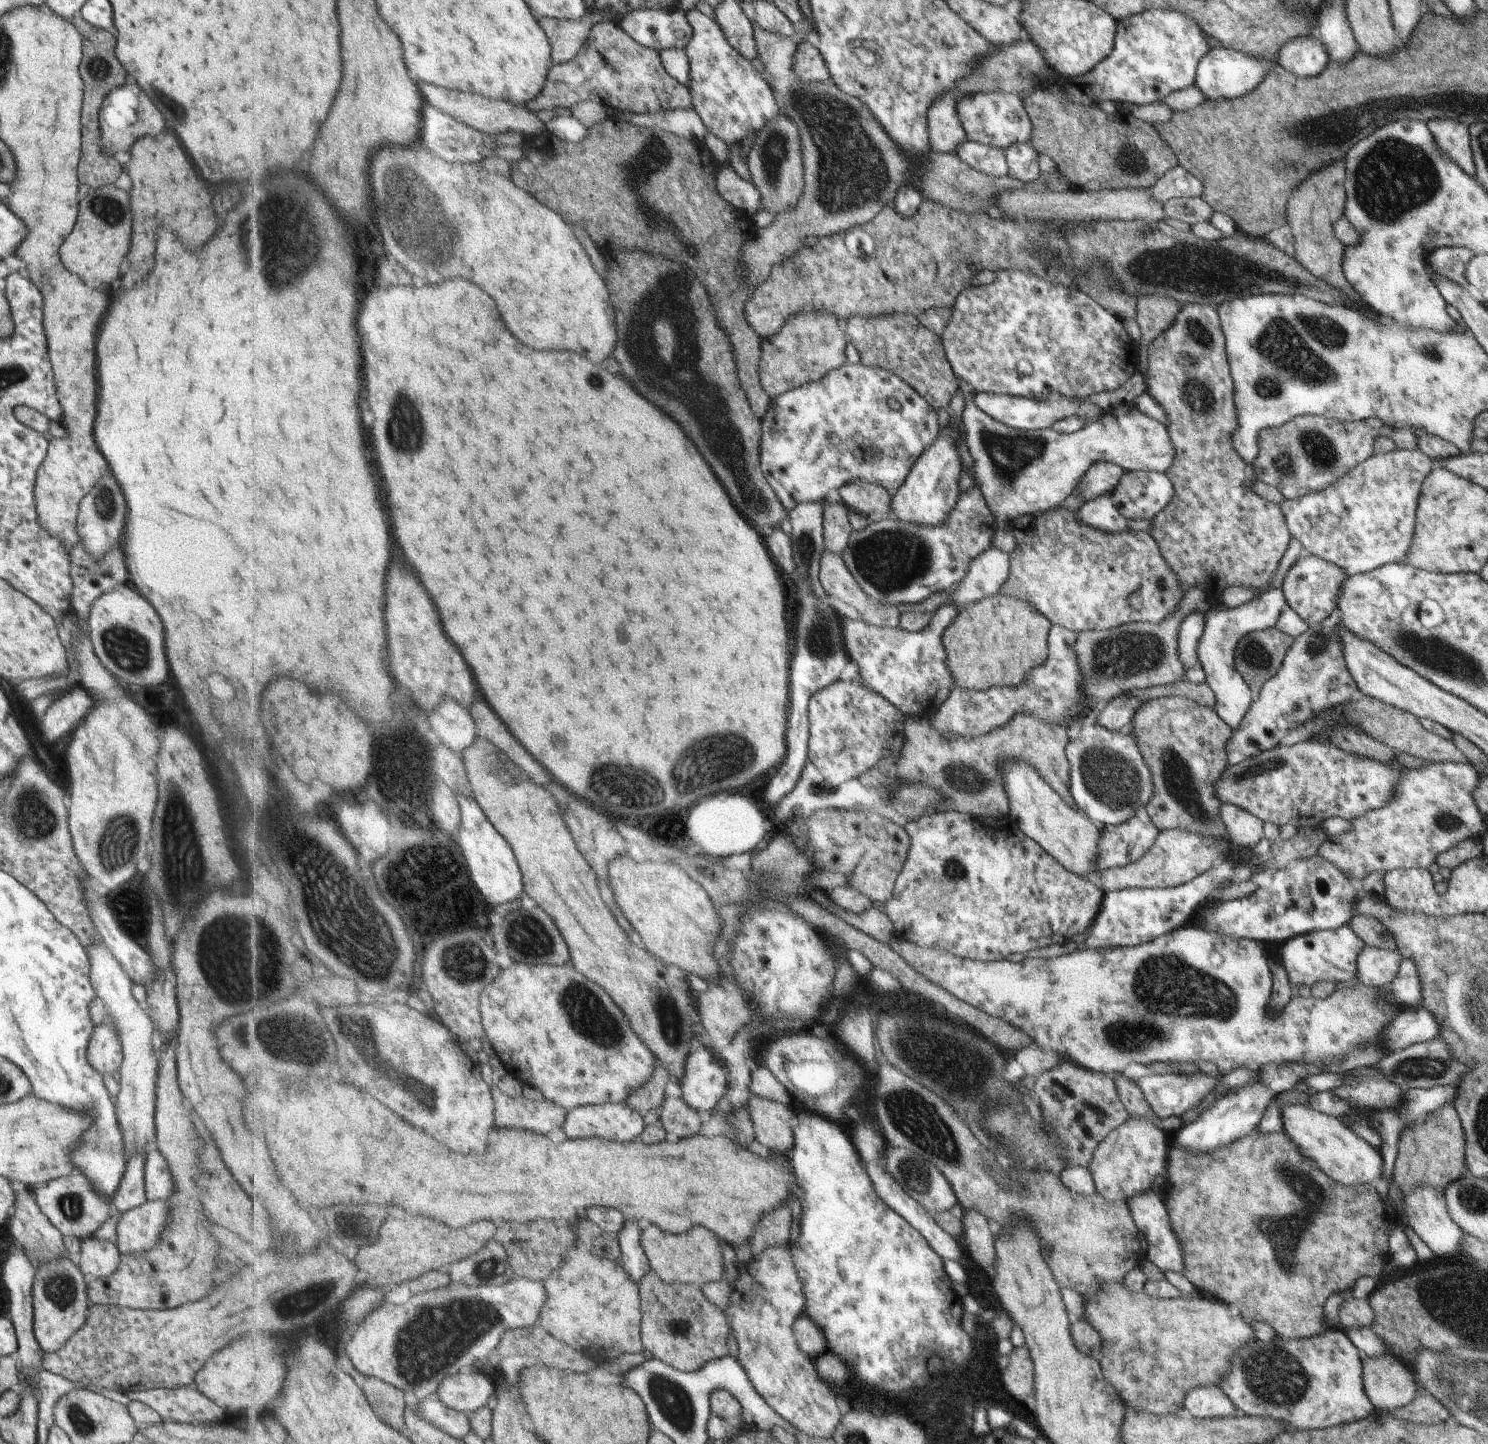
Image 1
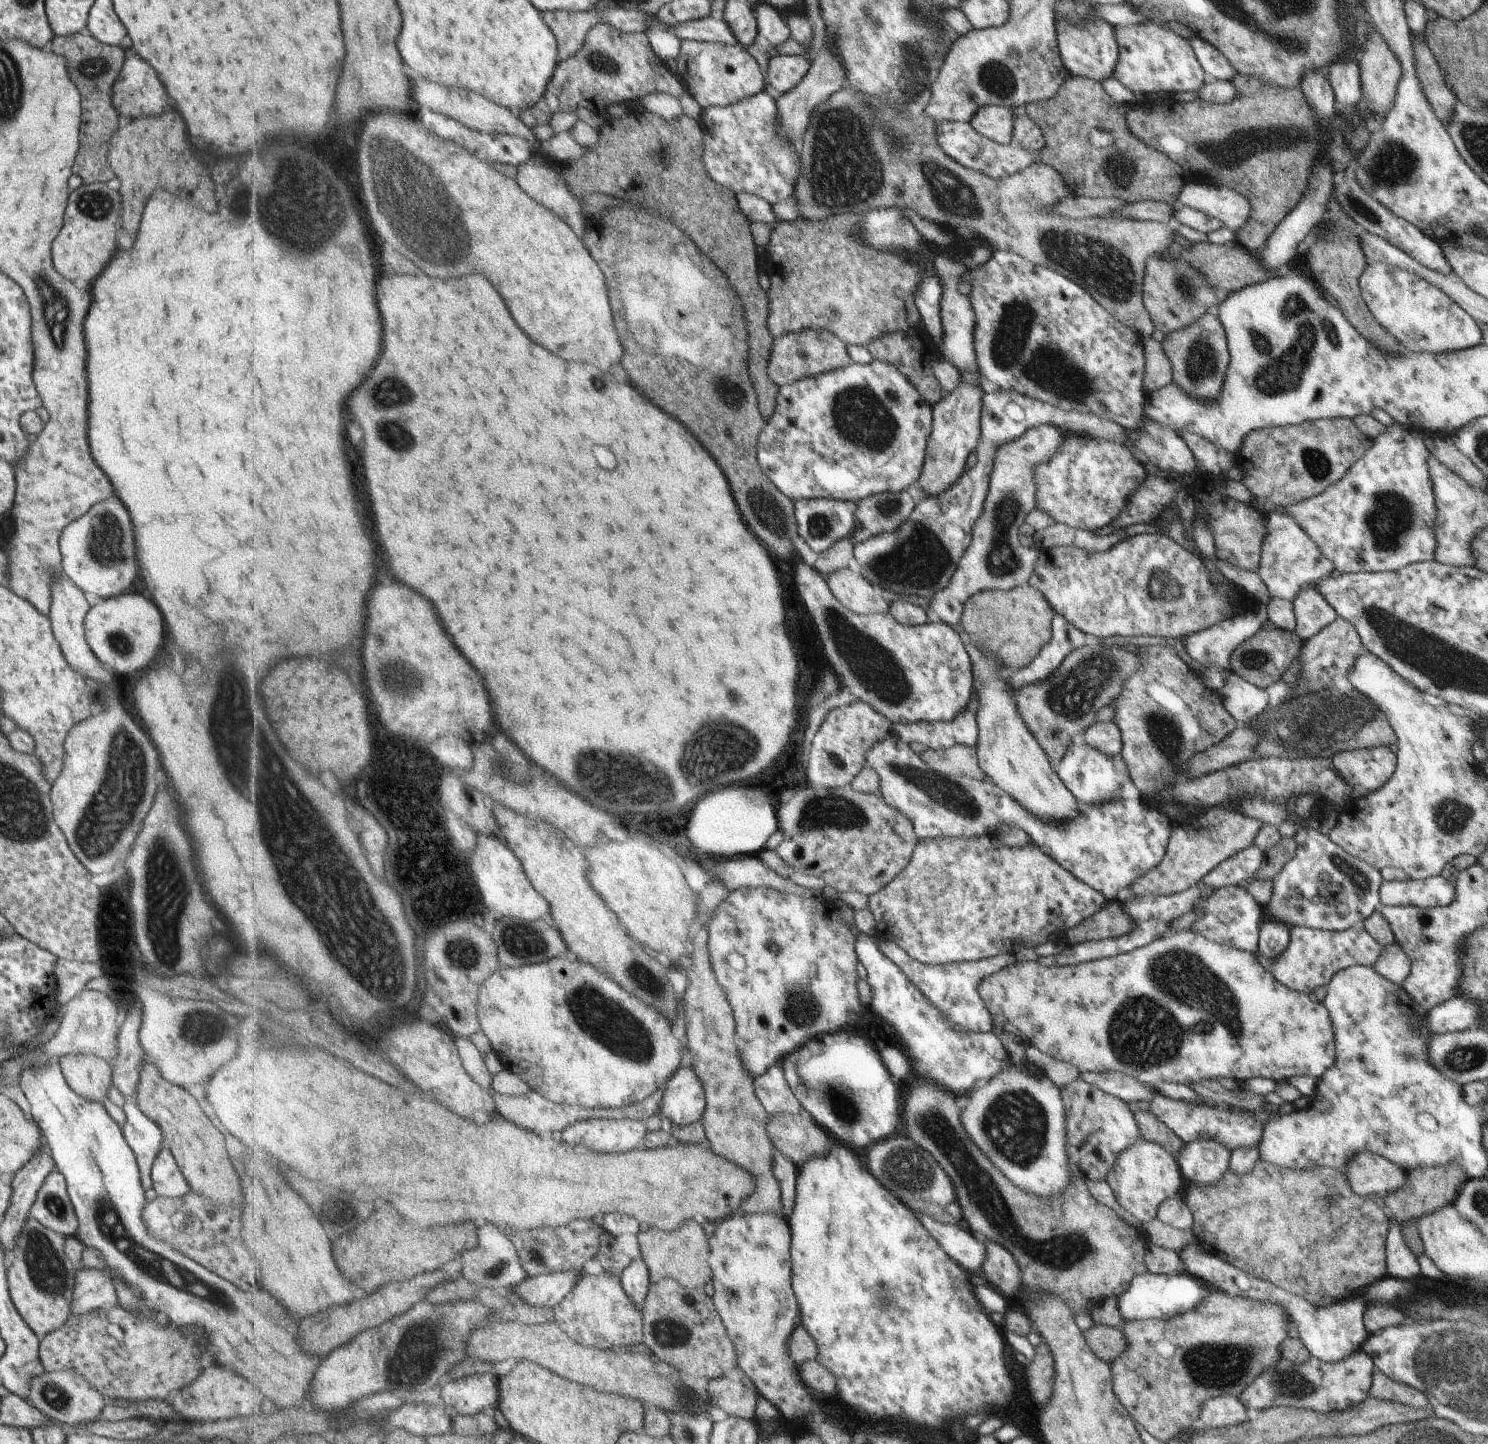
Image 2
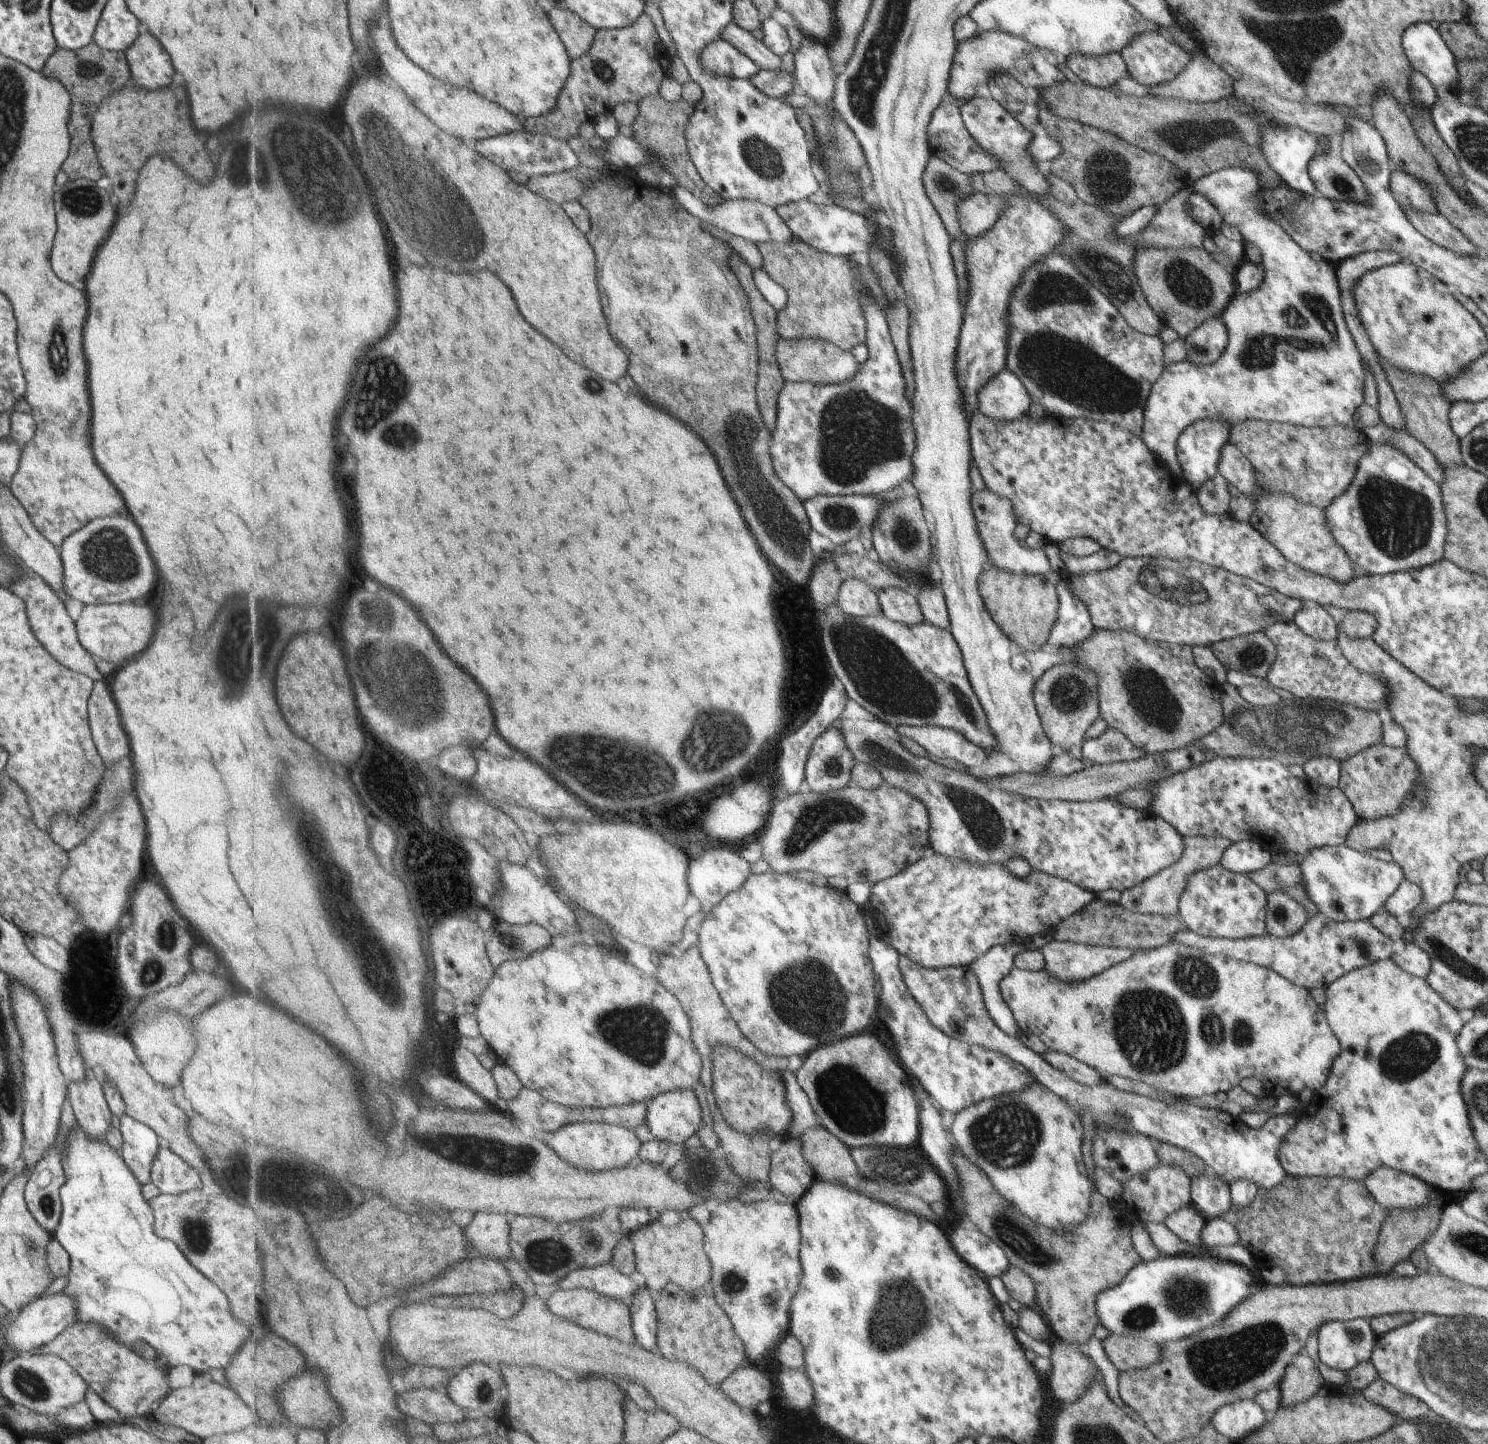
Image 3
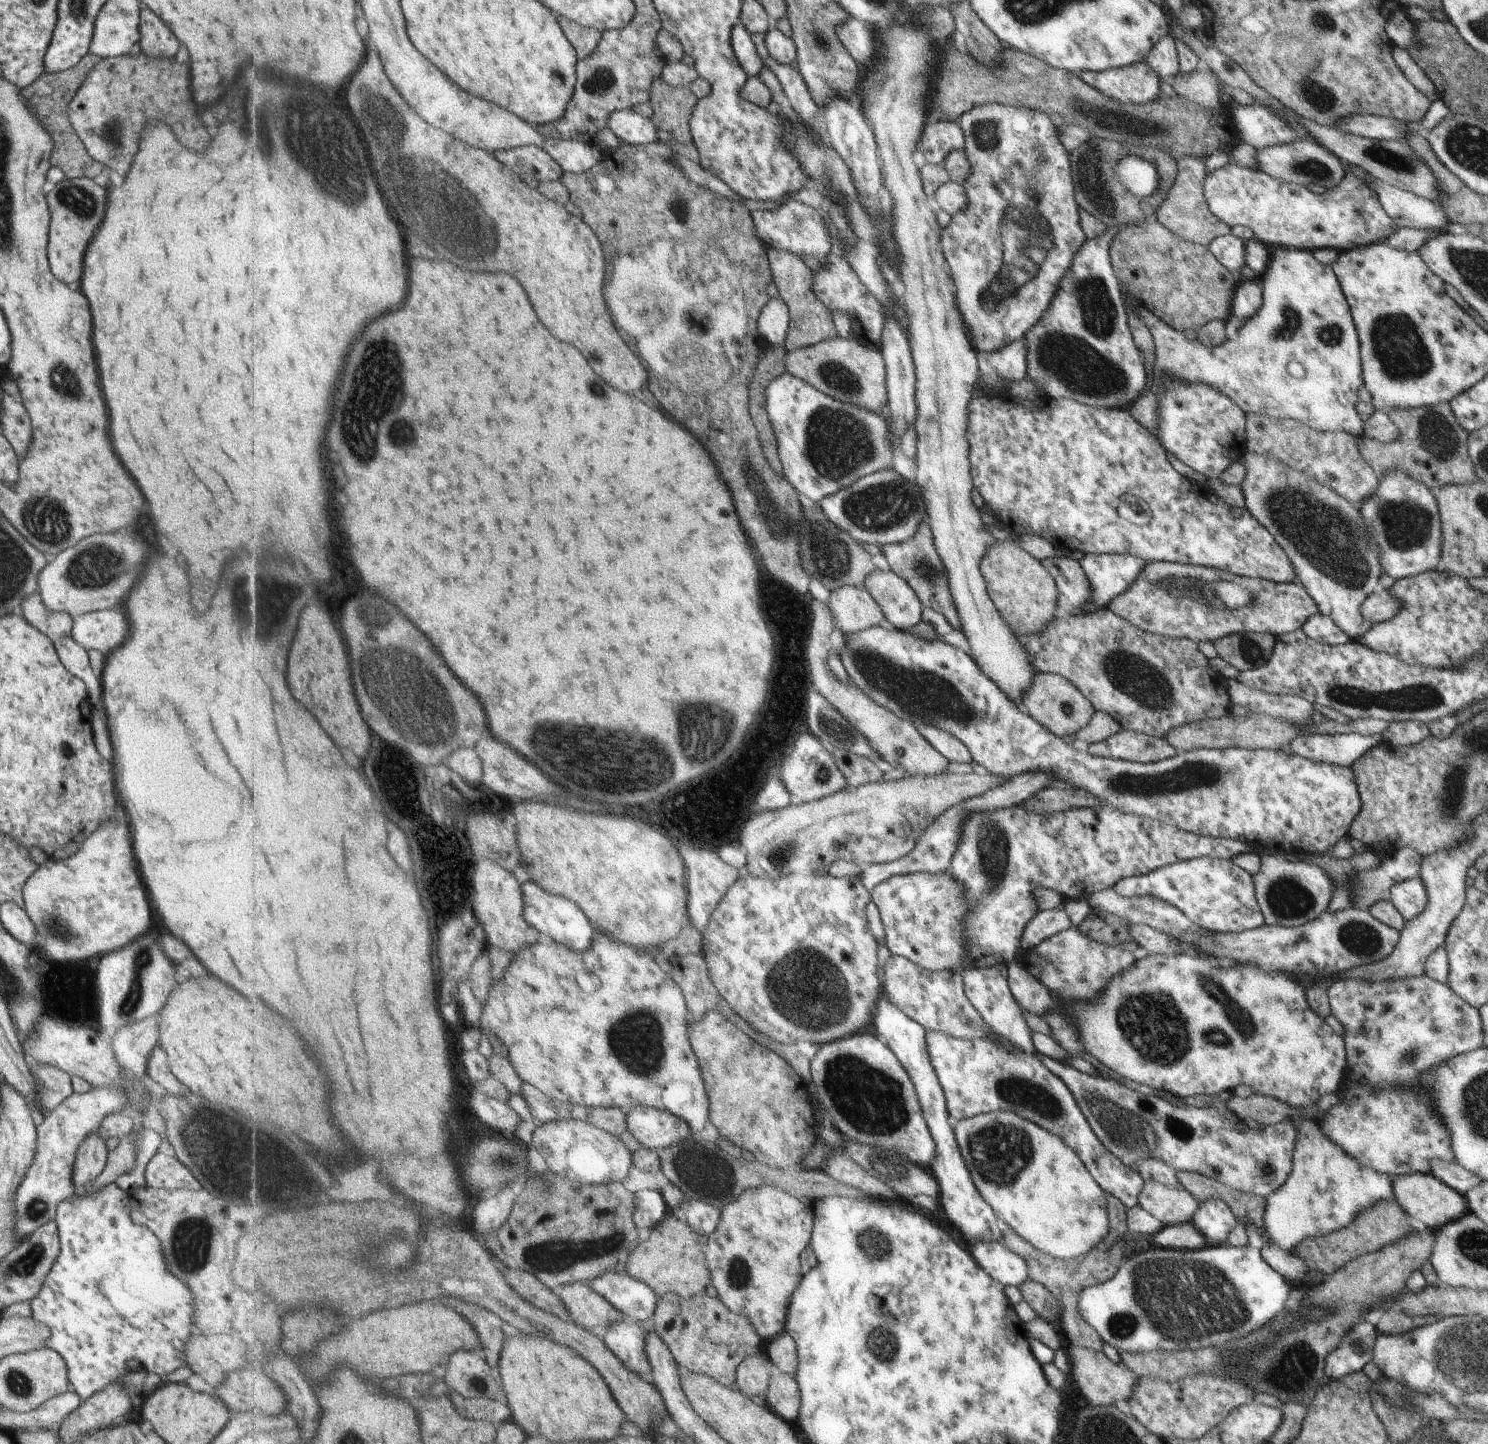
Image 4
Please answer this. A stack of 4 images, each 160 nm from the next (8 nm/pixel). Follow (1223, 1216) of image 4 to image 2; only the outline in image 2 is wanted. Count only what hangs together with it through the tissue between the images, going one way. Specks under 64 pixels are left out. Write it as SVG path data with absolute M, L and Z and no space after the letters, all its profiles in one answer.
M1199 1137L1196 1141L1182 1142L1182 1147L1178 1150L1175 1160L1184 1182L1200 1185L1213 1184L1228 1168L1230 1150L1215 1139Z

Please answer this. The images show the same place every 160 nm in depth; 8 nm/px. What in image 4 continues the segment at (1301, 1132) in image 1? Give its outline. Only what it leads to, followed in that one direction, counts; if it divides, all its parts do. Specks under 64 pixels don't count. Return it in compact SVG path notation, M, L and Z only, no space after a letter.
M1409 1174L1404 1177L1394 1178L1394 1202L1408 1211L1412 1218L1423 1222L1425 1226L1429 1226L1431 1230L1439 1230L1441 1226L1447 1225L1449 1222L1455 1222L1457 1218L1463 1218L1465 1213L1470 1212L1470 1206L1466 1195L1460 1194L1447 1183L1440 1182L1432 1174Z

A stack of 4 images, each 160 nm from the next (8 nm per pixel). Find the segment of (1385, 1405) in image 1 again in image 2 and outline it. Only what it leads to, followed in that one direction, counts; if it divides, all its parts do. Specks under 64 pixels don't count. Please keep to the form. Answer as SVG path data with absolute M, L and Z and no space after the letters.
M1380 1370L1372 1373L1372 1386L1368 1390L1368 1396L1372 1399L1401 1403L1416 1409L1430 1406L1430 1396L1412 1386L1394 1381Z

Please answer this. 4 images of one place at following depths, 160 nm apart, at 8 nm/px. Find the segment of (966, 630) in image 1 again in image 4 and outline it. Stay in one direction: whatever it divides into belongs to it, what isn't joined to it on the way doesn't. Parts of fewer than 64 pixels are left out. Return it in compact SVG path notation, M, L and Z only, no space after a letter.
M1010 536L1006 540L993 542L983 557L980 574L984 578L988 598L995 604L1000 618L1009 624L1012 634L1040 634L1054 620L1059 592L1041 558L1033 558L1033 554L1029 554L1029 550L1015 540L1014 536Z

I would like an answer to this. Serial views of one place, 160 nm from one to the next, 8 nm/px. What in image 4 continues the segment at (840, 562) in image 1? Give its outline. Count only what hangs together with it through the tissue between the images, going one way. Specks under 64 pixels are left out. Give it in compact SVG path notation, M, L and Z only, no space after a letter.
M847 585L837 589L831 592L828 603L837 618L833 624L844 636L888 624L881 606L864 586Z

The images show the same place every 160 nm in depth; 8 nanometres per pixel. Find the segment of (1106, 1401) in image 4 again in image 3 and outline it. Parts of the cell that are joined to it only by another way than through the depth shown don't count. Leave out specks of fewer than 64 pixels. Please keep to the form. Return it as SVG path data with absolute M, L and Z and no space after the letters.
M1059 1340L1051 1342L1051 1362L1046 1387L1059 1404L1073 1404L1087 1386L1100 1378L1100 1372L1084 1351Z

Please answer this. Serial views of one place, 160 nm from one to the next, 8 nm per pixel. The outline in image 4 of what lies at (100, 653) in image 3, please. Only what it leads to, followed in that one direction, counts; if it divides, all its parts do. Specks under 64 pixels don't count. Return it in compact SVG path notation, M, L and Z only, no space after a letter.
M101 610L72 619L70 636L85 651L109 652L127 638L127 622L121 610Z

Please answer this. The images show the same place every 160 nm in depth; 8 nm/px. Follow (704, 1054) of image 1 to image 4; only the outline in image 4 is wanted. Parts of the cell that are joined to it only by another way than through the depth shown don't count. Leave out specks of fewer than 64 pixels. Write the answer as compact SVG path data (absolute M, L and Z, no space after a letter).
M636 1106L628 1113L628 1130L641 1146L658 1152L691 1137L691 1126L685 1120L648 1106Z

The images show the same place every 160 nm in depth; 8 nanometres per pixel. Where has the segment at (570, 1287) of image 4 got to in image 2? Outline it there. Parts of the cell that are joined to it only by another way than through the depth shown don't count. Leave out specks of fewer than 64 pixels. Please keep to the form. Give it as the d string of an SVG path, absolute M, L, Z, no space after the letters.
M594 1258L587 1260L585 1266L577 1271L577 1282L572 1292L563 1298L561 1304L553 1306L553 1312L559 1328L579 1344L617 1350L644 1342L644 1316L625 1292L622 1278L599 1270Z

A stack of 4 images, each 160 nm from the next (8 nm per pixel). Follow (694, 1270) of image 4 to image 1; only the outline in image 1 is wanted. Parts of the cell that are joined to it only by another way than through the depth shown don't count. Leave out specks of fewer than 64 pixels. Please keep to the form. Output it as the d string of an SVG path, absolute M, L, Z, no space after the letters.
M655 1224L649 1225L641 1234L641 1246L648 1255L652 1271L663 1282L682 1281L697 1285L697 1282L707 1284L708 1282L720 1282L725 1278L725 1260L721 1252L721 1242L711 1230L703 1226L674 1235Z

